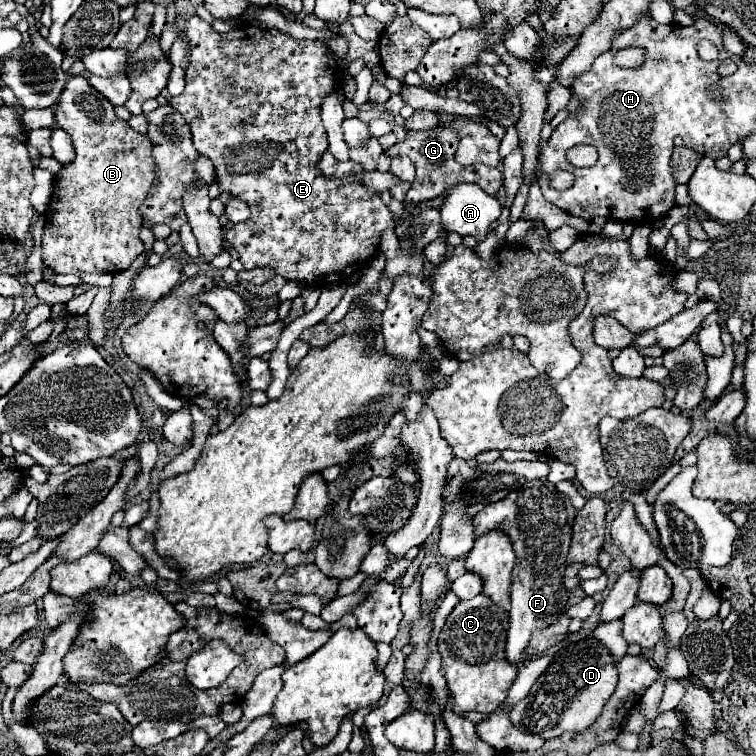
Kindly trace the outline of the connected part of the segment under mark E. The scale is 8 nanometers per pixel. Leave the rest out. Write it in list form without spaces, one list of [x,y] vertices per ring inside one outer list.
[[[250,4],[246,8],[246,12],[236,20],[236,24],[232,26],[230,32],[226,34],[218,34],[208,22],[204,22],[200,16],[192,16],[184,26],[182,26],[182,34],[184,40],[190,46],[190,58],[188,58],[188,68],[186,68],[186,88],[180,96],[174,96],[170,100],[170,106],[174,110],[178,110],[186,124],[192,128],[192,136],[194,136],[194,148],[198,150],[200,156],[206,156],[214,162],[216,166],[216,182],[220,188],[226,188],[226,192],[230,196],[240,198],[242,202],[246,202],[252,210],[252,218],[248,218],[242,224],[234,224],[232,228],[228,228],[228,242],[234,246],[234,250],[240,254],[240,262],[244,264],[244,270],[252,270],[256,266],[270,266],[276,270],[276,274],[284,276],[286,280],[294,280],[300,282],[302,286],[330,286],[330,284],[338,284],[338,282],[346,282],[354,270],[372,260],[378,254],[380,248],[380,236],[382,230],[386,230],[388,226],[394,226],[392,222],[392,212],[384,206],[384,202],[380,200],[378,194],[370,194],[370,190],[366,190],[364,184],[358,182],[358,178],[322,178],[322,174],[318,174],[318,160],[322,158],[322,154],[328,150],[328,138],[326,138],[326,130],[322,126],[322,118],[320,118],[320,108],[322,102],[328,94],[332,94],[338,88],[339,81],[342,80],[342,72],[338,66],[338,60],[334,56],[334,52],[328,48],[328,44],[324,40],[298,40],[288,36],[286,32],[278,30],[278,28],[260,28],[254,24],[256,16],[258,16],[260,6]]]

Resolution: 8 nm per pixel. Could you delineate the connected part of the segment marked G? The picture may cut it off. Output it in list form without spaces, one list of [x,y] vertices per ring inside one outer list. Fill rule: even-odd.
[[[438,124],[432,130],[408,132],[408,138],[404,142],[396,144],[396,146],[398,146],[400,154],[408,156],[416,164],[416,180],[412,182],[412,188],[406,194],[408,204],[420,204],[420,202],[432,200],[438,194],[442,194],[442,190],[446,190],[448,186],[454,186],[454,184],[460,184],[460,182],[474,182],[490,196],[496,196],[502,188],[502,172],[498,168],[489,167],[482,163],[460,166],[454,160],[454,152],[456,152],[456,146],[458,146],[458,134],[454,134],[454,130],[450,130],[448,126]]]

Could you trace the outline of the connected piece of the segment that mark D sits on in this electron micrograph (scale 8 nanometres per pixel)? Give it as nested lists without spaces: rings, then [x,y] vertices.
[[[592,636],[564,646],[548,672],[538,678],[530,694],[510,710],[510,722],[526,734],[552,740],[564,732],[586,730],[602,712],[606,700],[616,690],[618,670],[610,652]]]

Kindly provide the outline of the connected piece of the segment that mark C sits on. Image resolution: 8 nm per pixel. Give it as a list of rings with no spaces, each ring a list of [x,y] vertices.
[[[484,594],[470,602],[458,602],[450,612],[438,636],[438,652],[442,654],[442,674],[448,682],[448,692],[454,696],[454,712],[482,712],[492,714],[514,684],[518,666],[506,660],[506,632],[508,614],[490,602]]]

